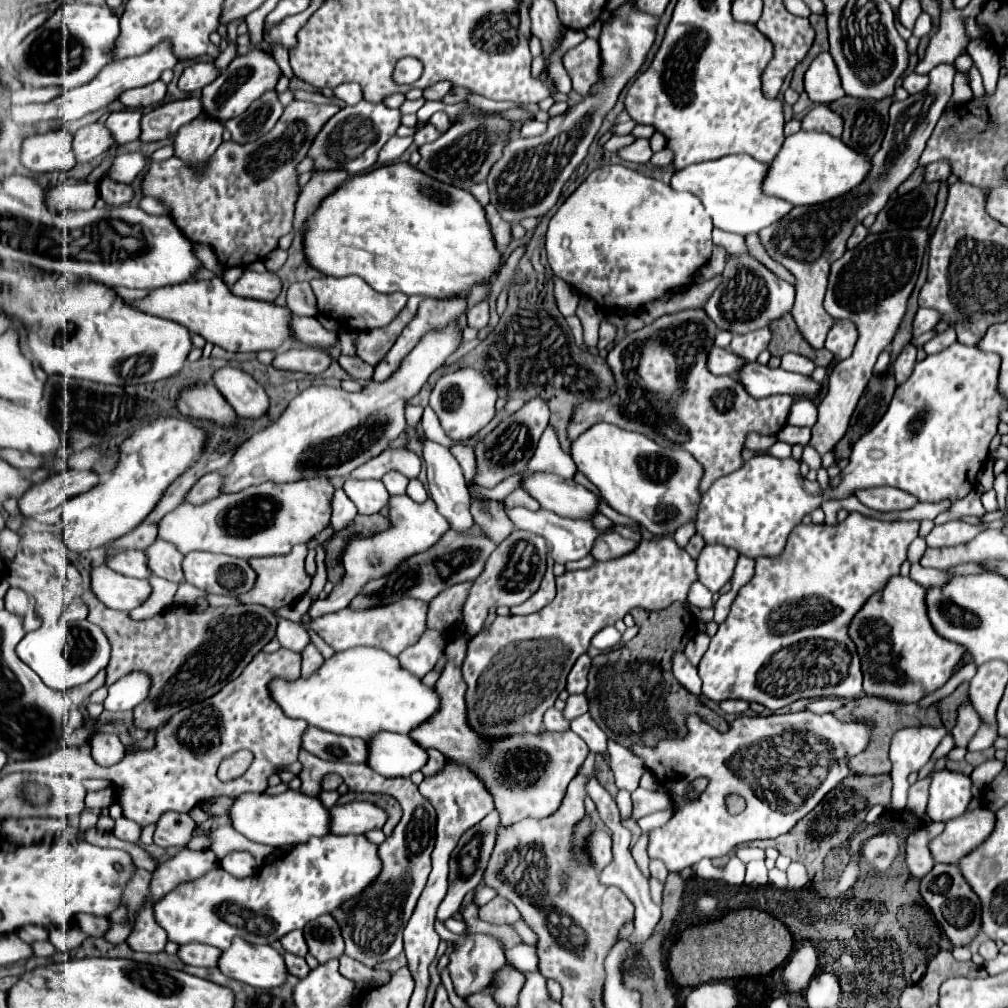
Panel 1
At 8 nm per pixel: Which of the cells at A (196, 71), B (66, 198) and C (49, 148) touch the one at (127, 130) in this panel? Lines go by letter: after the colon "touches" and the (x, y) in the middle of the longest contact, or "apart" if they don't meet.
A: apart
B: apart
C: apart

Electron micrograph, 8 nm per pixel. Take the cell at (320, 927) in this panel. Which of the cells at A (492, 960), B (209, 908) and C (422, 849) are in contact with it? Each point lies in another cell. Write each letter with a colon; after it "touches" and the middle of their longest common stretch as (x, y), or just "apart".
A: apart
B: touches (316, 918)
C: touches (340, 931)

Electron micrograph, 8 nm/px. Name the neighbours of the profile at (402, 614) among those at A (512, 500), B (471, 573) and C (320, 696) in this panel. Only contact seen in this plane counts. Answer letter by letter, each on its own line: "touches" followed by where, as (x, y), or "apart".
A: apart
B: touches (389, 603)
C: touches (371, 646)

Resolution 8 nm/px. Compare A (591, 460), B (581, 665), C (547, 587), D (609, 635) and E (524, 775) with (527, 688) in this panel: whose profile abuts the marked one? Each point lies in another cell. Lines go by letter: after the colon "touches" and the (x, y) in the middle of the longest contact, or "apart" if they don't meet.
A: touches (663, 535)
B: touches (571, 669)
C: touches (541, 607)
D: touches (599, 631)
E: touches (465, 707)

